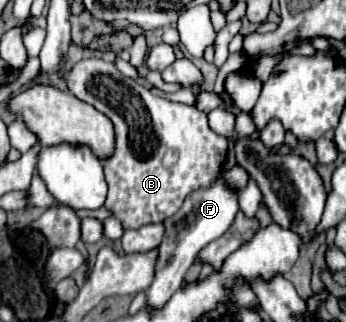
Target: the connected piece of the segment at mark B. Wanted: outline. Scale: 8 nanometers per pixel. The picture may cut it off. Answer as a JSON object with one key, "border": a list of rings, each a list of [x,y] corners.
{"border":[[[86,59],[76,63],[66,77],[66,85],[74,97],[94,105],[98,111],[104,111],[104,115],[110,117],[116,127],[116,151],[108,161],[102,163],[108,181],[106,207],[122,221],[124,229],[138,229],[142,225],[160,223],[172,217],[182,207],[188,193],[196,191],[198,187],[208,187],[222,171],[228,153],[228,139],[208,127],[206,113],[200,109],[154,95],[150,89],[124,77],[114,63],[102,59]]]}

